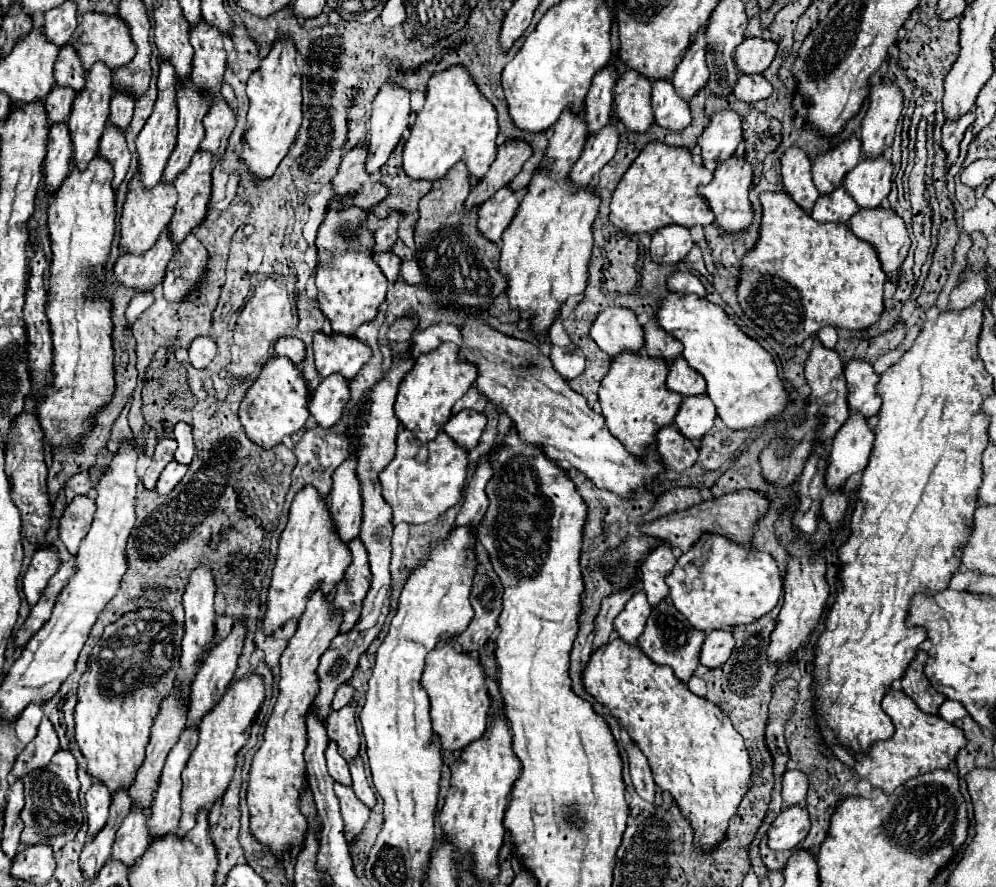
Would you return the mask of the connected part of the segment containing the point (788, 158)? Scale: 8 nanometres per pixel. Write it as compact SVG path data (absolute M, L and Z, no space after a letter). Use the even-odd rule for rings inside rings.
M788 148L782 156L782 184L784 190L790 194L790 198L806 212L812 210L812 206L818 200L818 190L812 182L810 172L810 160L800 148Z

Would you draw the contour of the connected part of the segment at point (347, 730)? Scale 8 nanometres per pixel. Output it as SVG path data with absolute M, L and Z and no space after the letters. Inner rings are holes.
M356 702L350 708L330 712L330 716L326 720L328 738L338 744L338 752L346 762L352 762L358 756L358 748L360 748L354 710L356 710Z

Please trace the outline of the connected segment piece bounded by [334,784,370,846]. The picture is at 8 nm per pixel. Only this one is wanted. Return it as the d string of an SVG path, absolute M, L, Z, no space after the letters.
M334 784L334 790L340 800L340 808L342 808L344 836L346 836L348 846L352 846L368 822L370 810L354 796L352 788L342 788L342 784Z

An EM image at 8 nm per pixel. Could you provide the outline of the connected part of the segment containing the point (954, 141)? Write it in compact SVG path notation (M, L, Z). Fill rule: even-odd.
M968 112L966 116L962 116L962 120L956 120L954 124L944 124L942 126L942 150L946 152L946 168L950 168L956 158L958 158L958 146L962 142L962 136L966 132L966 128L974 122L974 114Z

